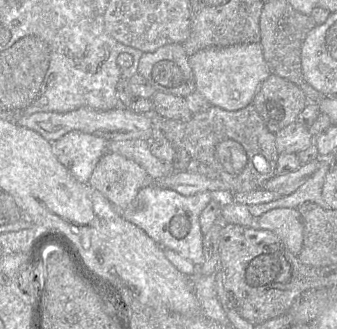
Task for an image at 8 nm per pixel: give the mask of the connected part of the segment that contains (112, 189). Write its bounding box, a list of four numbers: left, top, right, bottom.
[88,152,149,210]

